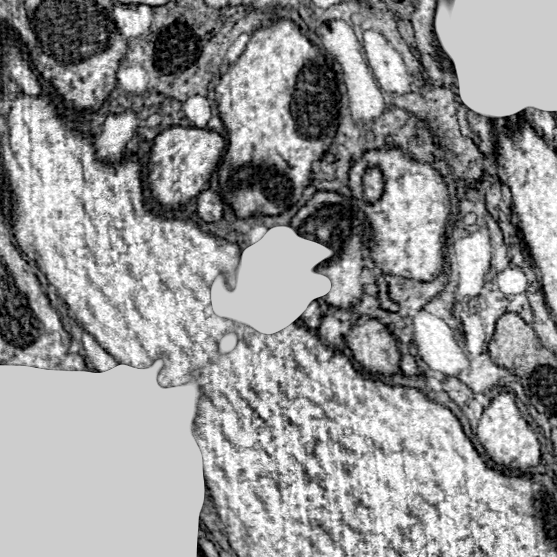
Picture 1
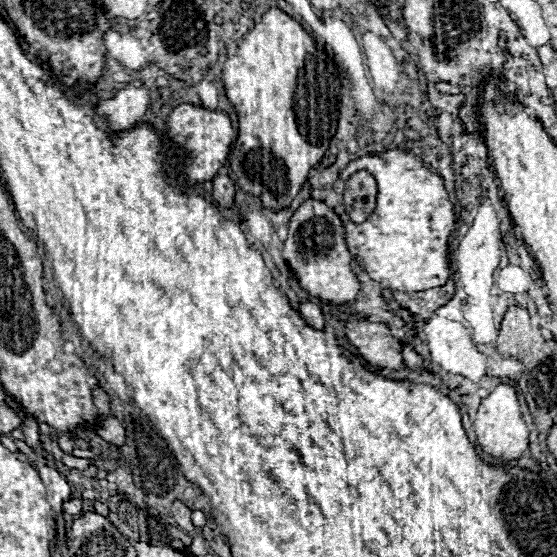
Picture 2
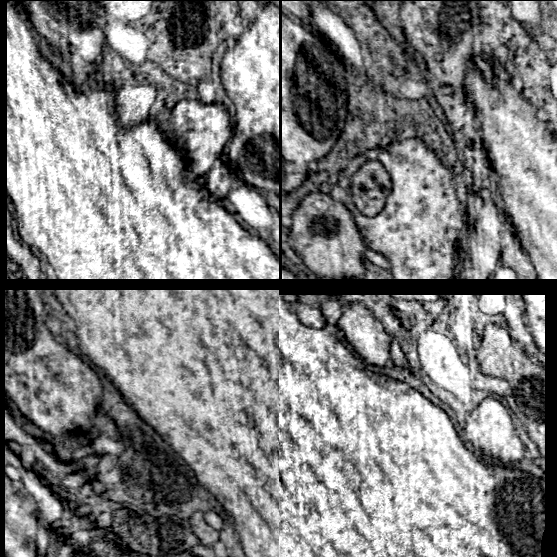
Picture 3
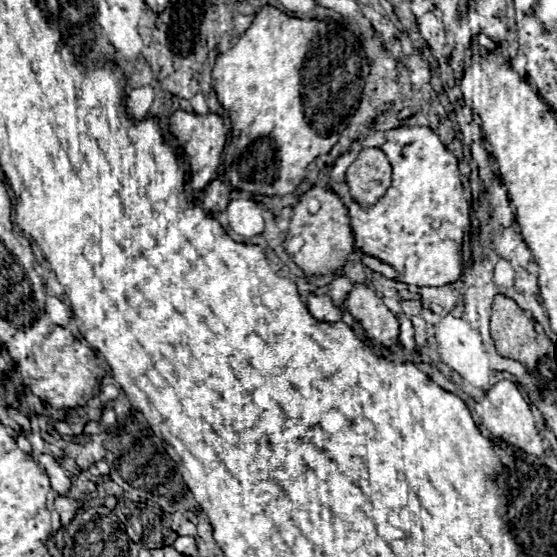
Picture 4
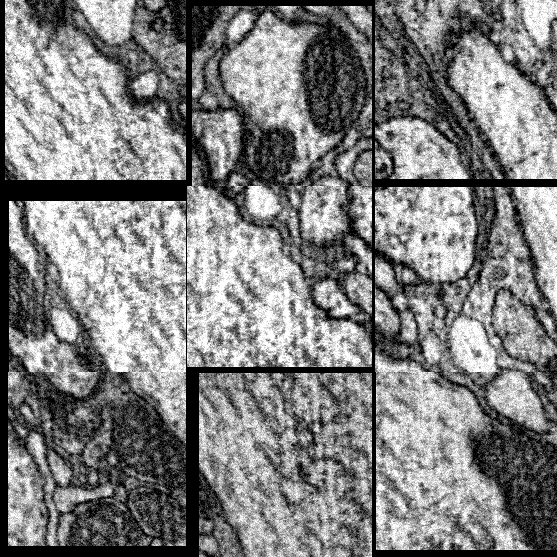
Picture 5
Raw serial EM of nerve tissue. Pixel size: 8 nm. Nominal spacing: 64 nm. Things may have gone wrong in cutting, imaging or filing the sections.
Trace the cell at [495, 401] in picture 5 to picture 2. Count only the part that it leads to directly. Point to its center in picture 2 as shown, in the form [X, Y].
[498, 420]

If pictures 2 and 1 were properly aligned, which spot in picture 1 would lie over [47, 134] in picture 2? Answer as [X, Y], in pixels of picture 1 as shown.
[46, 149]

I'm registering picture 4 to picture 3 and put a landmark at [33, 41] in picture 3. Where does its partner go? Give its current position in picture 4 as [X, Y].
[39, 28]

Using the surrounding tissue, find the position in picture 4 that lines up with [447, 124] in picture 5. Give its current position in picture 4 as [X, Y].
[452, 130]

